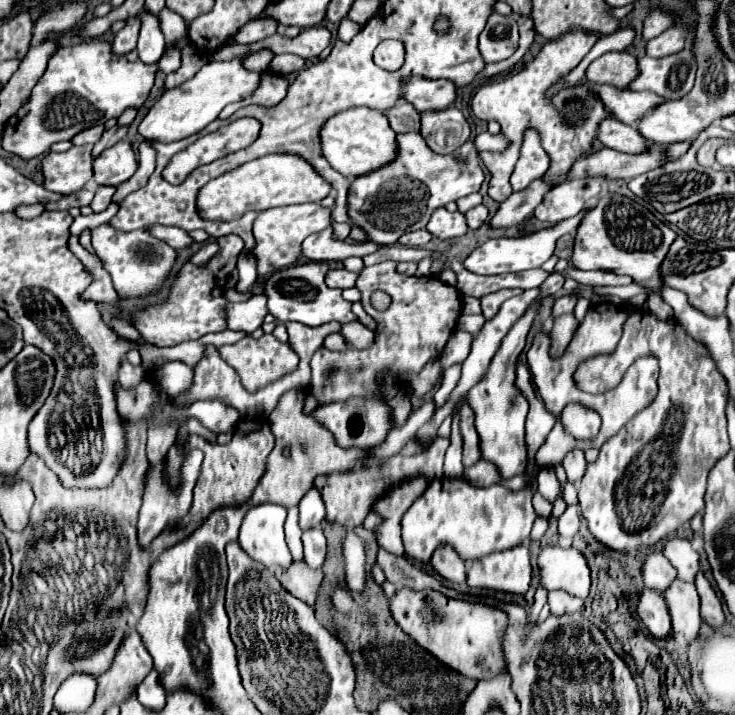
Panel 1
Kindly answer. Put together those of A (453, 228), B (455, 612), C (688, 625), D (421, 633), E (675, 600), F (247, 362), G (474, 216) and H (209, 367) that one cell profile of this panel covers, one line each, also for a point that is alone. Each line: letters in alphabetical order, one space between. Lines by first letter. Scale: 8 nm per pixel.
A
B D
C E
F
G
H

